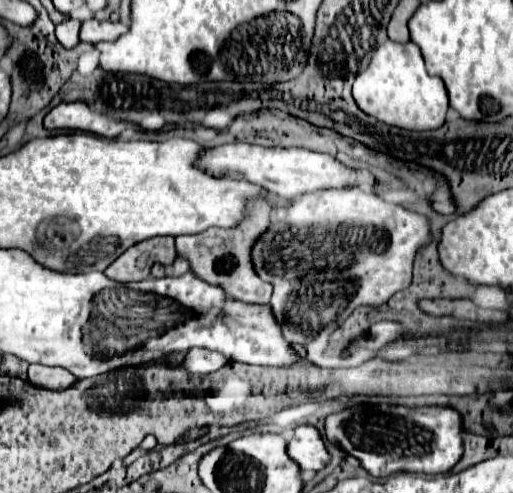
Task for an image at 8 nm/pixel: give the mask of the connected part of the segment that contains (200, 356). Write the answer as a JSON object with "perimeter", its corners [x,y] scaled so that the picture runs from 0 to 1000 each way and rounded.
{"perimeter":[[[372,706],[361,722],[361,746],[380,759],[404,759],[407,746],[415,746],[415,714],[400,706]]]}

